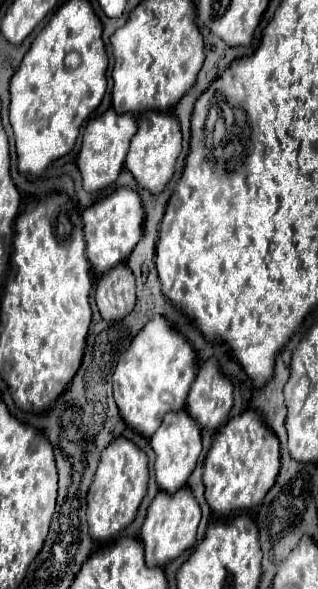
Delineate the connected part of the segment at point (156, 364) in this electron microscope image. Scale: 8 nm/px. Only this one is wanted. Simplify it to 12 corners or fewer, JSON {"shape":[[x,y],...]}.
{"shape":[[157,315],[113,373],[123,421],[151,437],[185,407],[197,353]]}

